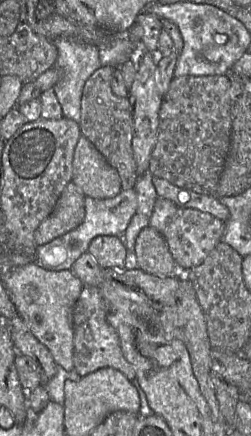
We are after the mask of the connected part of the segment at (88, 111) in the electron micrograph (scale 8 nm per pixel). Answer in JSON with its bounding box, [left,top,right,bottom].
[80,66,137,189]

